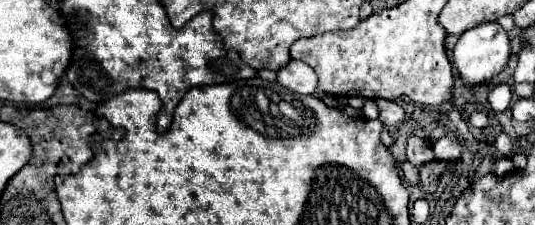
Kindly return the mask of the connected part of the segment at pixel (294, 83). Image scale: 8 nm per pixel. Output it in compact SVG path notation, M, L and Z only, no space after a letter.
M291 59L285 67L277 71L277 83L299 95L313 95L317 87L317 75L303 61Z

